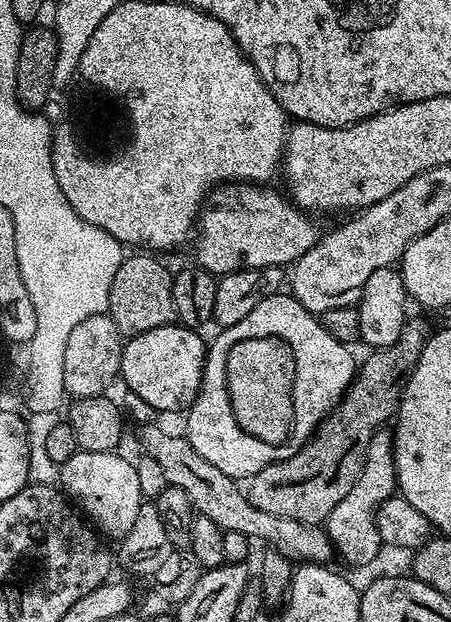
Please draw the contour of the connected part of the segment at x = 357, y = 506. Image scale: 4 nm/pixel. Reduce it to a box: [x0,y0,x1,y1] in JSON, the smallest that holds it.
[323,426,397,564]

